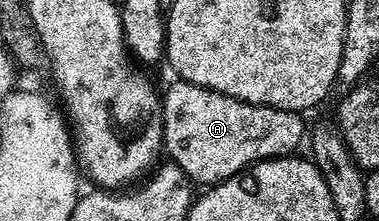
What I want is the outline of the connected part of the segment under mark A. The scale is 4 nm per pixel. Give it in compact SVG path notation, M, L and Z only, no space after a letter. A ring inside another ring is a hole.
M177 78L169 89L164 89L161 116L165 120L164 151L169 152L168 159L177 164L189 177L190 181L201 183L201 186L212 186L221 180L231 178L236 172L259 160L271 160L279 156L288 156L298 151L305 124L296 112L282 108L268 108L262 104L249 104L246 100L236 100L222 92L216 92L203 86Z

